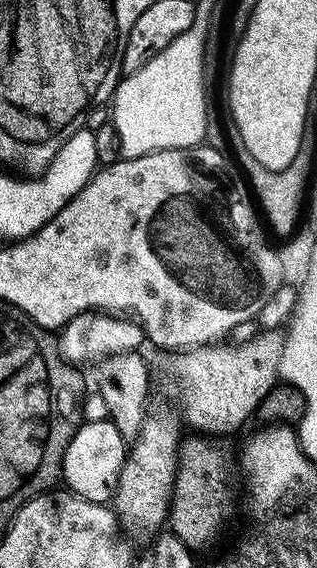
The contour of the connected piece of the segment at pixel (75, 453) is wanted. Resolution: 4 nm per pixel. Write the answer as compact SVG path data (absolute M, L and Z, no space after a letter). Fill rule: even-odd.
M85 421L75 431L61 464L61 476L64 484L69 484L66 485L68 492L76 493L91 503L104 505L112 502L117 491L117 476L121 473L126 456L127 438L112 421Z

